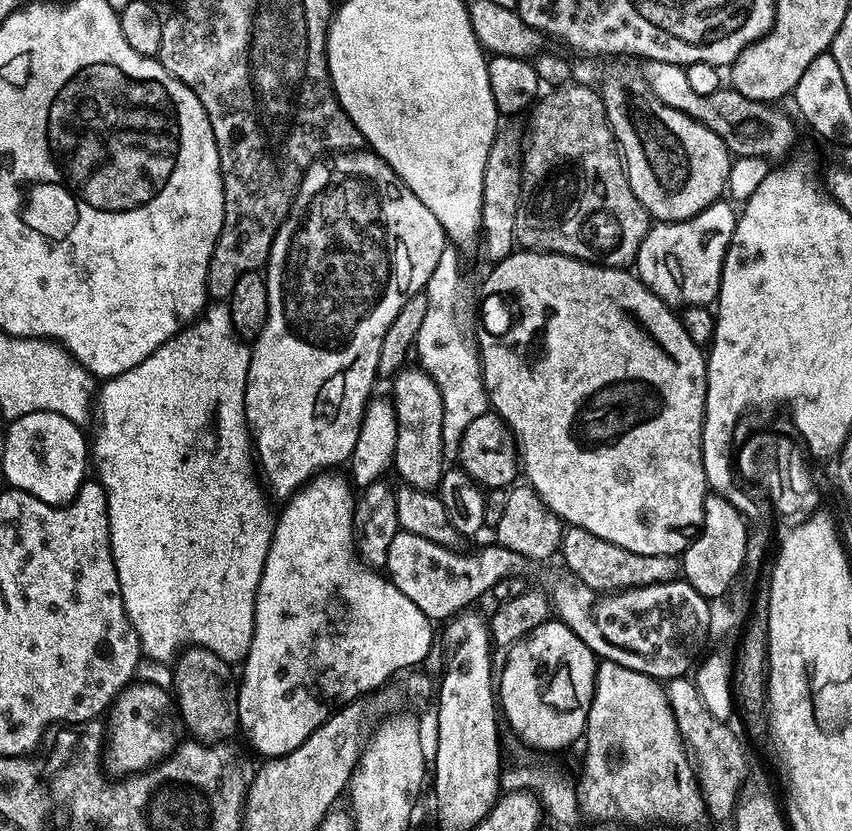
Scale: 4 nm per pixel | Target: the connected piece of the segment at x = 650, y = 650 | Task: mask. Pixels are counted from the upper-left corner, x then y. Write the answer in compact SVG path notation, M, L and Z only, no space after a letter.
M568 574L550 591L550 604L560 623L574 630L574 634L578 634L578 638L582 638L582 642L586 642L586 646L600 660L618 662L618 666L626 670L638 670L638 674L653 676L661 682L670 681L676 676L688 676L698 657L705 651L704 644L709 643L708 600L683 578L667 580L665 584L625 588L623 592L605 594L595 592L590 586L577 580L575 575Z

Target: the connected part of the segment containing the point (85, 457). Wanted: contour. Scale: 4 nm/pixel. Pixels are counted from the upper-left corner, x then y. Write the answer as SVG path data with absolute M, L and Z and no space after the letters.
M35 412L34 414L26 414L22 418L11 421L7 425L8 433L4 436L4 476L9 481L7 482L11 487L22 490L23 492L28 492L34 498L38 498L42 502L51 504L53 506L63 506L69 504L72 499L78 494L81 484L84 483L86 479L86 473L84 471L89 471L90 468L90 444L84 441L84 436L82 433L81 425L70 422L70 418L62 418L62 414L57 412Z

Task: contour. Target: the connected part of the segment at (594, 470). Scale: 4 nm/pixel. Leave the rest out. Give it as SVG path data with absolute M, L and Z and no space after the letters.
M514 250L514 251L513 251L513 252L512 252L512 253L510 253L510 255L508 255L508 256L507 256L507 257L506 257L506 258L502 258L502 259L501 259L501 260L498 260L498 261L495 261L495 263L493 263L493 264L492 264L492 265L491 265L491 267L492 267L492 269L490 269L490 270L489 270L489 272L488 272L488 277L486 277L486 278L485 278L485 280L484 280L484 288L485 288L485 290L486 290L486 291L488 291L488 292L504 292L504 291L506 291L506 290L507 290L507 288L508 288L508 284L512 284L512 292L513 292L513 294L514 294L514 295L516 295L516 304L517 304L517 306L518 306L518 307L520 307L520 321L518 321L518 322L517 322L517 324L515 324L515 323L513 323L513 324L512 324L512 325L511 325L511 328L510 328L510 336L511 336L511 339L513 339L513 338L514 338L514 339L516 339L516 340L528 340L528 339L532 339L532 340L544 340L544 353L542 353L542 354L541 354L541 356L540 356L540 357L538 357L538 358L537 358L537 360L536 360L536 361L534 361L534 362L533 362L533 364L528 364L528 352L527 352L527 350L526 350L526 349L524 349L524 348L520 348L520 349L516 349L516 348L512 348L512 344L511 344L511 342L510 342L510 341L511 341L511 339L508 339L508 338L504 338L504 339L501 339L501 340L499 340L499 341L498 341L498 342L484 342L484 343L481 343L481 344L480 344L480 345L479 345L479 348L478 348L478 351L479 351L479 353L480 353L480 369L482 369L482 371L484 371L484 387L485 387L485 388L487 388L487 389L488 389L488 394L489 394L489 397L490 397L490 408L491 408L491 411L493 411L493 412L495 412L495 413L496 413L496 415L497 415L497 416L500 416L500 417L501 417L501 418L503 418L503 419L504 419L504 420L505 420L505 422L507 422L507 423L508 423L508 426L509 426L509 428L511 428L511 429L512 429L512 435L513 435L513 436L515 436L515 437L516 437L516 447L517 447L517 449L518 449L518 460L519 460L519 463L520 463L520 464L521 464L521 465L522 465L522 472L523 472L523 475L524 475L524 472L525 472L525 474L526 474L526 475L528 475L528 477L526 477L526 480L527 480L527 483L528 483L528 484L529 484L529 485L530 485L530 486L531 486L531 487L532 487L532 489L533 489L533 490L535 490L535 492L537 492L537 494L539 494L539 495L540 495L540 497L541 497L541 498L542 498L542 502L543 502L543 503L544 503L544 504L545 504L545 506L547 506L547 507L548 507L548 509L549 509L549 510L550 510L550 511L552 511L552 512L553 512L553 513L554 513L554 515L555 515L555 516L559 516L559 517L560 517L560 519L561 519L561 521L563 521L563 523L564 523L564 524L565 524L565 525L568 525L568 526L571 526L571 527L573 527L573 528L575 528L575 529L577 529L577 530L579 530L579 531L580 531L580 532L581 532L581 533L584 533L584 532L589 532L589 534L590 534L590 535L592 535L592 536L597 536L597 538L598 538L598 539L597 539L597 541L600 541L600 542L603 542L603 543L606 543L606 544L613 544L613 545L614 545L614 547L615 547L615 548L621 548L621 549L622 549L622 550L626 550L626 551L627 551L627 552L633 552L633 553L634 553L634 555L635 555L635 556L674 556L674 557L679 557L679 556L680 556L680 555L681 555L681 554L683 554L683 553L684 553L684 551L686 551L686 549L688 549L688 548L689 548L689 547L690 547L690 546L691 546L691 545L692 545L692 541L693 541L693 539L694 539L694 537L695 537L695 535L696 535L696 533L697 533L697 531L698 531L698 529L699 529L699 527L700 527L700 525L701 525L701 524L703 524L703 522L704 522L704 500L705 500L705 498L707 498L707 496L708 496L708 495L709 495L709 494L710 494L710 489L709 489L709 487L708 487L708 479L707 479L707 478L706 478L706 470L705 470L705 469L704 469L704 455L703 455L703 454L702 454L702 430L703 430L703 429L704 429L704 411L705 411L705 410L706 410L706 388L707 388L707 387L708 387L708 362L707 362L707 359L706 359L706 356L705 356L705 353L704 353L704 352L703 352L703 351L702 351L702 348L701 348L701 345L698 345L698 344L696 344L696 343L694 343L694 341L693 341L693 340L692 340L692 339L691 339L691 338L690 338L690 334L686 334L686 330L685 330L685 329L684 329L684 328L683 328L683 326L681 326L681 324L680 324L680 317L679 317L679 315L677 315L677 313L676 313L676 312L675 312L675 311L673 311L673 309L672 309L672 308L671 308L671 307L669 307L669 305L667 305L667 304L665 304L665 303L664 303L664 301L663 301L663 300L660 300L660 299L658 299L658 298L657 298L657 297L656 297L656 296L655 296L655 295L654 295L654 293L653 293L653 292L652 292L652 291L650 291L650 289L649 289L649 288L648 288L648 287L646 287L646 286L645 286L645 285L644 285L644 283L643 283L643 282L641 282L641 280L640 280L640 278L639 278L639 276L637 276L637 275L635 275L635 274L633 274L633 273L632 273L632 272L631 272L631 271L628 271L628 270L625 270L625 269L624 269L624 268L606 268L606 267L604 267L604 265L602 265L602 264L590 264L590 263L588 263L588 261L587 261L587 260L576 260L576 259L575 259L575 258L574 258L574 257L573 257L573 256L563 256L563 255L562 255L562 253L560 253L560 252L537 252L537 251L535 251L535 250Z

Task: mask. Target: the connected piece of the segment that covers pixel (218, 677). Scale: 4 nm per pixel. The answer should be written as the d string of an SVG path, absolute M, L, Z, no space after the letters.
M191 647L183 649L182 655L175 661L174 667L176 667L176 688L174 687L174 699L176 702L176 707L180 710L180 719L184 721L185 729L191 734L197 741L201 742L224 742L229 738L232 738L232 735L237 735L238 725L240 719L238 718L238 702L236 701L236 693L238 691L238 680L234 675L232 677L233 669L225 662L222 658L218 658L218 654L214 654L210 650L205 648Z

